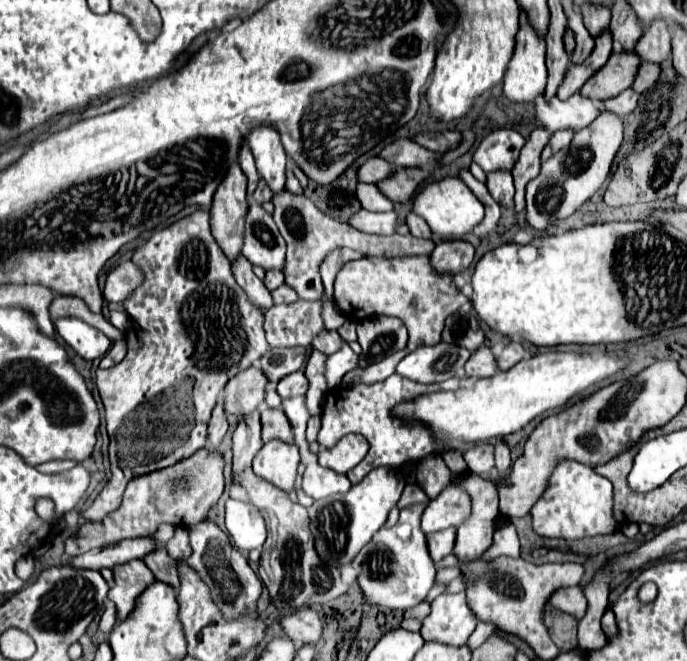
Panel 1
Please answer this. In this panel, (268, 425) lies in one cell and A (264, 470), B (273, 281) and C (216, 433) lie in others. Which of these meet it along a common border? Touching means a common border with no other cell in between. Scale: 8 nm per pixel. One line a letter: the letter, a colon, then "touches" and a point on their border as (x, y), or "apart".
A: touches (279, 441)
B: apart
C: apart

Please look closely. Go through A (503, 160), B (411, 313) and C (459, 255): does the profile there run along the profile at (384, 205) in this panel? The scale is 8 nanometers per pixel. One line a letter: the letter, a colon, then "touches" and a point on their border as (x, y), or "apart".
A: apart
B: apart
C: apart

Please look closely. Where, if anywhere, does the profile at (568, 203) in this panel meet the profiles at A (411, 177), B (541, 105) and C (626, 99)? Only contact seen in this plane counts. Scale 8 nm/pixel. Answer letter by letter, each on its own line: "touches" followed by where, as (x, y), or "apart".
A: apart
B: touches (590, 122)
C: touches (613, 112)

